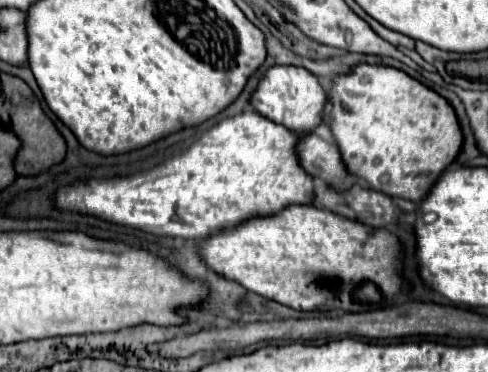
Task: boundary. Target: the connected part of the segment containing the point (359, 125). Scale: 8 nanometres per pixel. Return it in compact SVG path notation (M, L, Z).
M357 64L351 68L351 74L335 74L327 92L327 102L331 104L329 128L339 146L341 160L347 172L363 178L373 190L387 196L421 202L421 198L425 198L425 194L429 192L429 186L461 150L463 136L449 102L397 68L379 64Z

